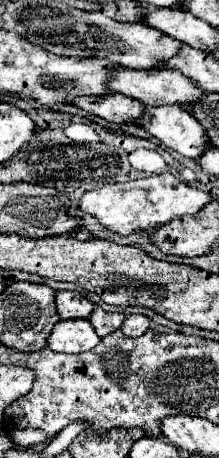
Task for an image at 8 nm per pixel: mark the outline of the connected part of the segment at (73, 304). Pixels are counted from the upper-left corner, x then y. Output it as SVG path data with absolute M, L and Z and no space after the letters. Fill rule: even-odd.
M58 291L56 305L60 319L88 319L94 311L94 303L78 291Z

